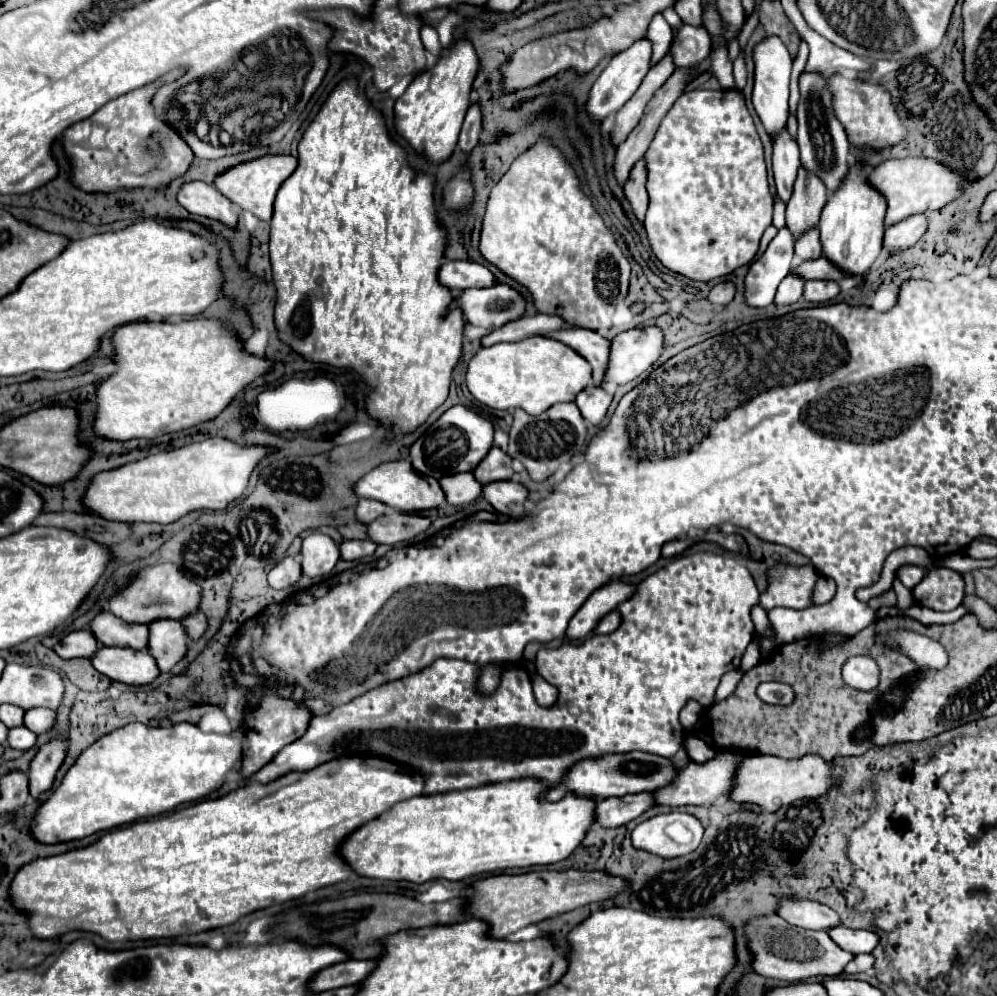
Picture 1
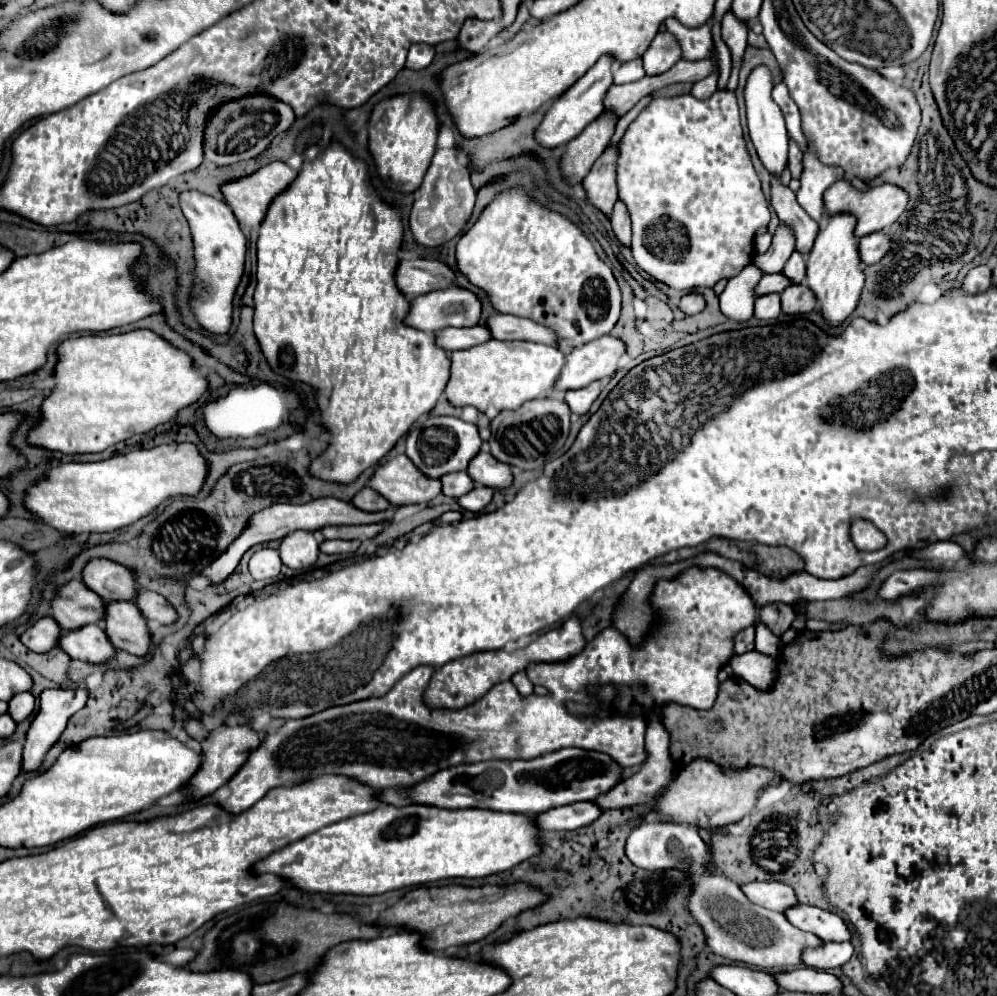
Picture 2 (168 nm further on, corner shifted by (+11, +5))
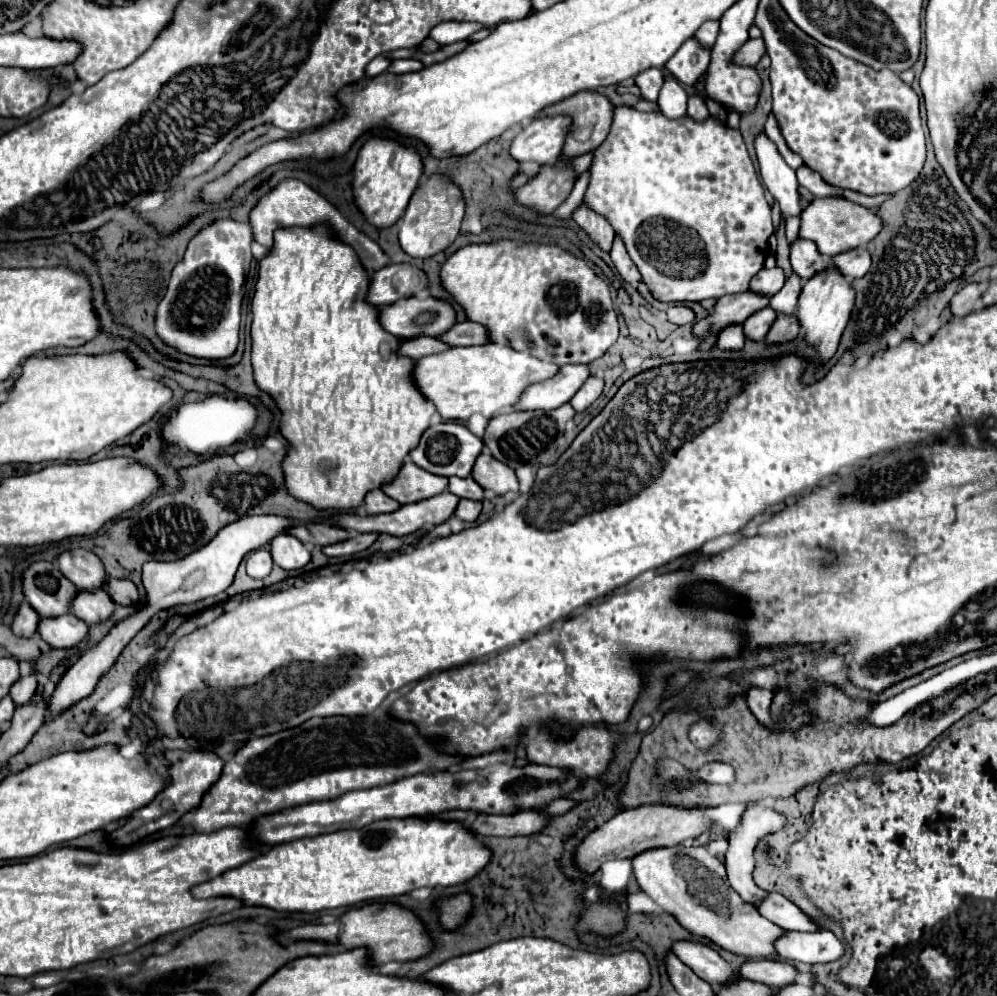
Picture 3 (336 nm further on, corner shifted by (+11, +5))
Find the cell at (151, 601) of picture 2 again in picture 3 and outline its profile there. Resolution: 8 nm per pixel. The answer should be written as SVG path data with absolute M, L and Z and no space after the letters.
M109 580L109 596L113 596L113 600L119 606L137 606L139 604L139 590L131 580Z

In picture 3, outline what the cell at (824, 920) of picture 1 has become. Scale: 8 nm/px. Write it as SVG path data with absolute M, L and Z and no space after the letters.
M755 806L755 808L749 808L745 810L743 818L741 818L741 826L729 836L729 850L725 854L725 866L727 866L727 876L729 876L729 884L731 888L749 904L759 904L763 902L769 892L759 888L753 878L751 878L751 870L753 870L753 850L757 846L757 840L761 840L763 836L771 834L771 832L777 832L781 830L785 824L785 818L781 814L777 814L773 808L769 806Z

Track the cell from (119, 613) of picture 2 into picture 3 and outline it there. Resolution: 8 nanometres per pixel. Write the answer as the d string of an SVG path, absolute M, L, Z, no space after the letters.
M105 590L81 592L81 596L77 596L77 604L73 604L73 614L87 624L103 624L113 616L115 606L117 604Z

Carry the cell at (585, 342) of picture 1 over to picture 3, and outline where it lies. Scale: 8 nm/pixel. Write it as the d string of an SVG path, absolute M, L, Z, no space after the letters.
M459 322L449 332L445 332L445 336L439 338L453 346L477 346L489 342L489 330L483 324Z

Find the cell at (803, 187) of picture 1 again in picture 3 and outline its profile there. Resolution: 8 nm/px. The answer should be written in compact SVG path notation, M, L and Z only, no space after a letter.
M775 266L775 268L761 268L761 272L757 272L751 280L749 290L759 292L759 294L775 294L781 290L781 284L785 282L785 272L783 268Z

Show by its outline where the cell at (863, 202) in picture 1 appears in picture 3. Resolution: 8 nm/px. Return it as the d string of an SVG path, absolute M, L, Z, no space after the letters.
M829 266L821 272L815 272L803 286L803 292L799 296L799 304L797 304L797 320L799 324L805 328L805 340L809 344L813 344L823 360L829 360L841 340L841 334L849 322L851 310L855 304L855 288L853 284L841 274L841 270L837 266Z

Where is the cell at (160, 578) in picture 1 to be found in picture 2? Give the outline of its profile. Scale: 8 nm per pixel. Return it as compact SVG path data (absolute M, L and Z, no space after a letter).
M107 558L89 560L81 576L83 584L103 600L133 600L137 592L133 572Z

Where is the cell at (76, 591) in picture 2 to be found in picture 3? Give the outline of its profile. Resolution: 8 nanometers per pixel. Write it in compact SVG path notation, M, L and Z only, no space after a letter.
M35 562L25 570L23 592L27 602L43 616L55 618L71 614L79 590L51 562Z

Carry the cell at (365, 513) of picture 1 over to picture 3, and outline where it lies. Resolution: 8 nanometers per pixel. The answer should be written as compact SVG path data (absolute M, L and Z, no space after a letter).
M371 490L365 496L363 502L363 512L365 514L383 514L383 512L395 512L399 508L399 504L389 498L383 490Z

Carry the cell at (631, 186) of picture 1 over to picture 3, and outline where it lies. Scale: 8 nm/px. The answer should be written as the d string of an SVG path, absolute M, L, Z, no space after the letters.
M615 236L615 240L613 240L613 246L611 246L609 256L611 256L615 268L619 270L621 278L623 278L625 282L631 282L631 284L633 284L633 282L639 282L639 280L641 280L641 274L639 274L637 266L633 264L633 260L629 258L627 248L625 248L625 244L623 244L623 240L621 240L619 236Z

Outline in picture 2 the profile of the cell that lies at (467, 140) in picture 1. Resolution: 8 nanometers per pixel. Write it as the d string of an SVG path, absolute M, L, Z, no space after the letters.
M453 148L439 150L431 160L421 188L415 192L415 202L409 214L409 230L413 234L413 240L425 248L437 248L449 242L465 228L467 220L471 218L473 206L475 190L471 186L469 170L459 164Z

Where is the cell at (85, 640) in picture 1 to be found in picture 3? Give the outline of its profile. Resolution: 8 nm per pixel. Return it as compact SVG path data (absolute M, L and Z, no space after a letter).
M23 602L15 620L13 620L13 624L11 624L11 630L19 638L33 638L37 634L39 620L41 620L41 616L27 602Z

